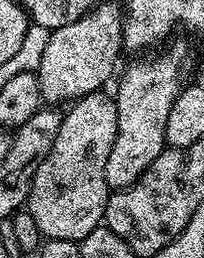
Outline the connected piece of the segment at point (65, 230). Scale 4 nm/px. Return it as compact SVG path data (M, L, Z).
M104 90L93 91L83 98L76 100L62 114L59 133L51 153L43 159L32 178L31 189L28 193L26 210L40 229L42 238L55 240L75 240L81 242L95 228L99 227L105 218L106 203L111 189L106 183L107 158L118 133L118 109L114 98L109 97Z

